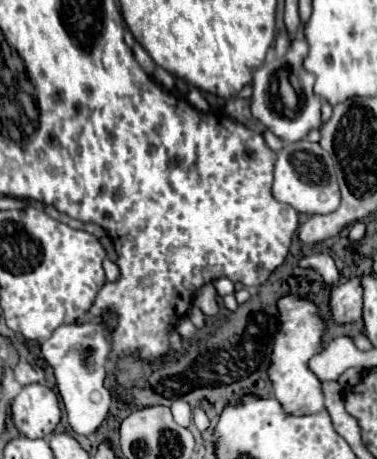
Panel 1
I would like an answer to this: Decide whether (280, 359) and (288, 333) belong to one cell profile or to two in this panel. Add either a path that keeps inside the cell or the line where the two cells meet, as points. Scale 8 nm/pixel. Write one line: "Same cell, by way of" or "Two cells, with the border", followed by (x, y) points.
Same cell, by way of (293, 355)

